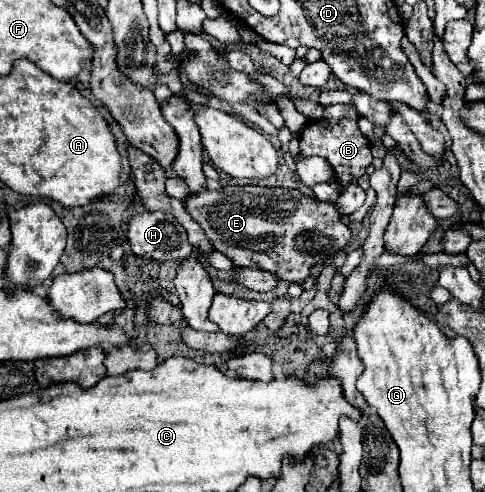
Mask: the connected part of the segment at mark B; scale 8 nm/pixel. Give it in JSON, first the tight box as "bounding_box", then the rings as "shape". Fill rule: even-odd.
{"bounding_box":[299,105,373,189],"shape":[[[329,105],[325,109],[323,121],[309,121],[305,131],[299,137],[301,155],[303,157],[311,157],[311,155],[323,157],[333,167],[335,179],[341,185],[341,189],[345,189],[351,181],[357,181],[373,161],[371,143],[359,131],[357,119],[359,119],[359,115],[353,105]]]}

